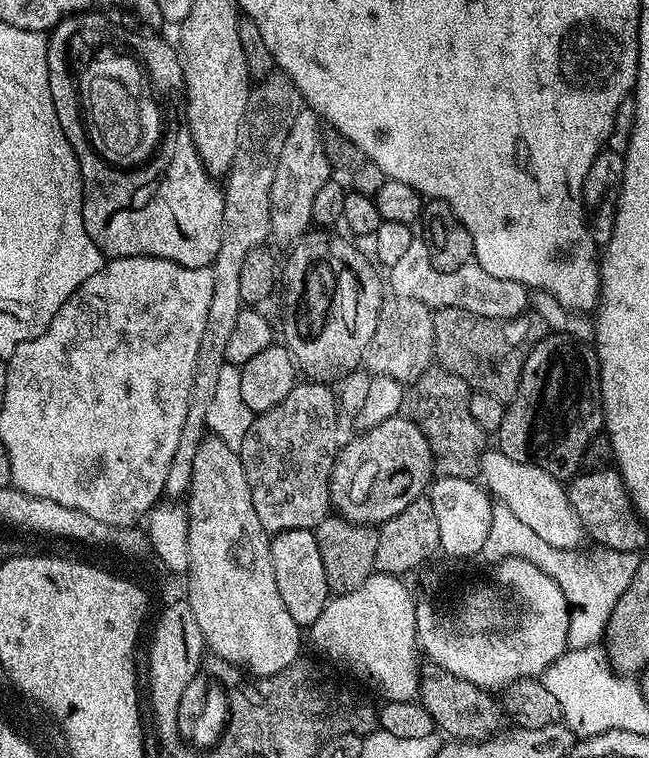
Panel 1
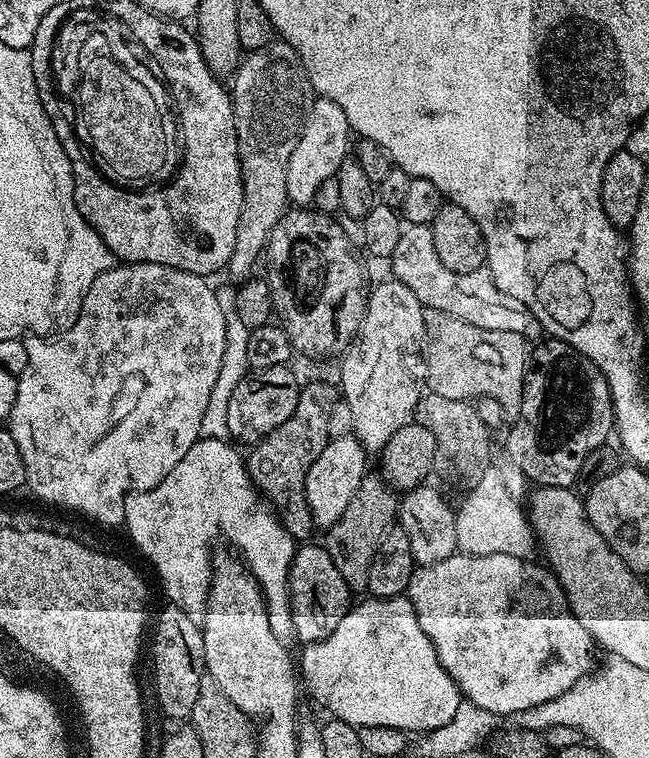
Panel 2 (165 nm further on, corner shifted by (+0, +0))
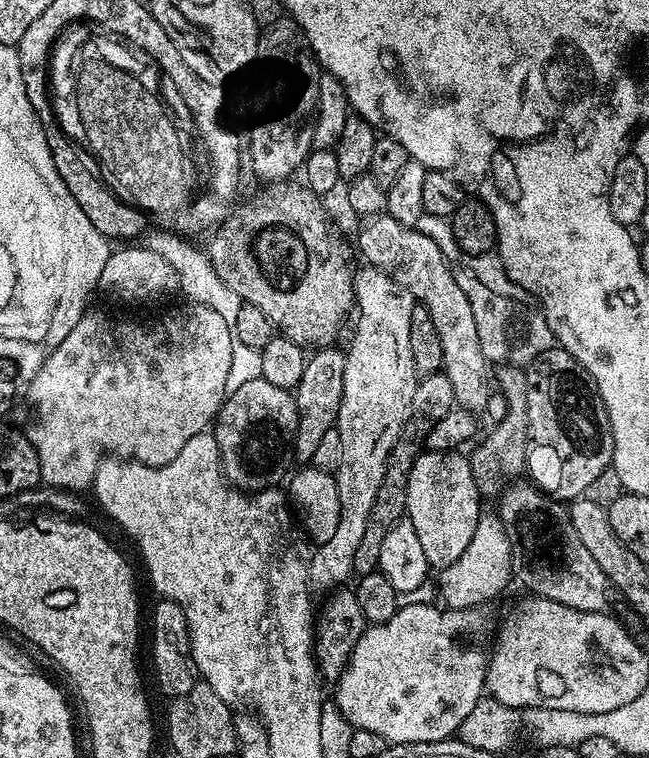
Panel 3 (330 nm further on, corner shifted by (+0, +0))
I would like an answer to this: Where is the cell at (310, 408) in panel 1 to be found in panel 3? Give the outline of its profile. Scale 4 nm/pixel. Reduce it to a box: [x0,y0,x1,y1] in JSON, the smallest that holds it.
[294,346,345,462]

